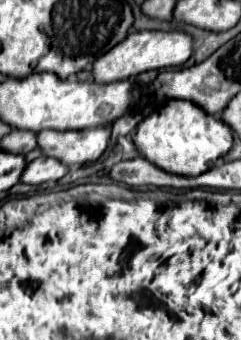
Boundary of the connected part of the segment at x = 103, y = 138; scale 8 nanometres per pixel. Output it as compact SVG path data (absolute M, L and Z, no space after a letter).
M94 127L82 131L40 131L40 149L48 157L60 159L64 165L84 165L98 161L108 149L110 127Z

